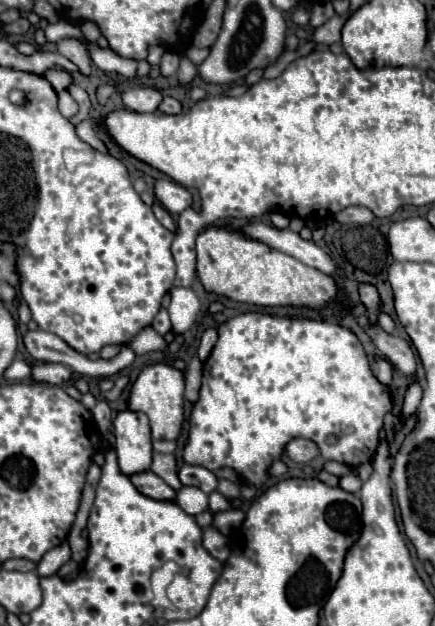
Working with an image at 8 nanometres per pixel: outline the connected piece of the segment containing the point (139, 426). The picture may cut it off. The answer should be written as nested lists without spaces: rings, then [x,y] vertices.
[[[133,410],[119,412],[113,422],[113,434],[115,434],[115,452],[121,472],[131,476],[149,470],[153,448],[151,448],[151,430],[147,416],[143,412],[133,412]]]

